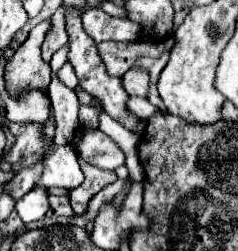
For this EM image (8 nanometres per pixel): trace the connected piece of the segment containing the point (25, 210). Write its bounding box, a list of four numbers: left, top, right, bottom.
[16,187,50,223]

